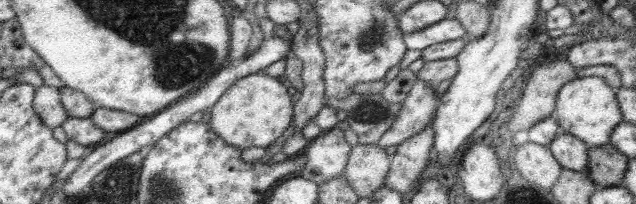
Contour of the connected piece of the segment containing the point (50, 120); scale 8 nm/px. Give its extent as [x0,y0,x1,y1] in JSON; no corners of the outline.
[32,85,69,128]

